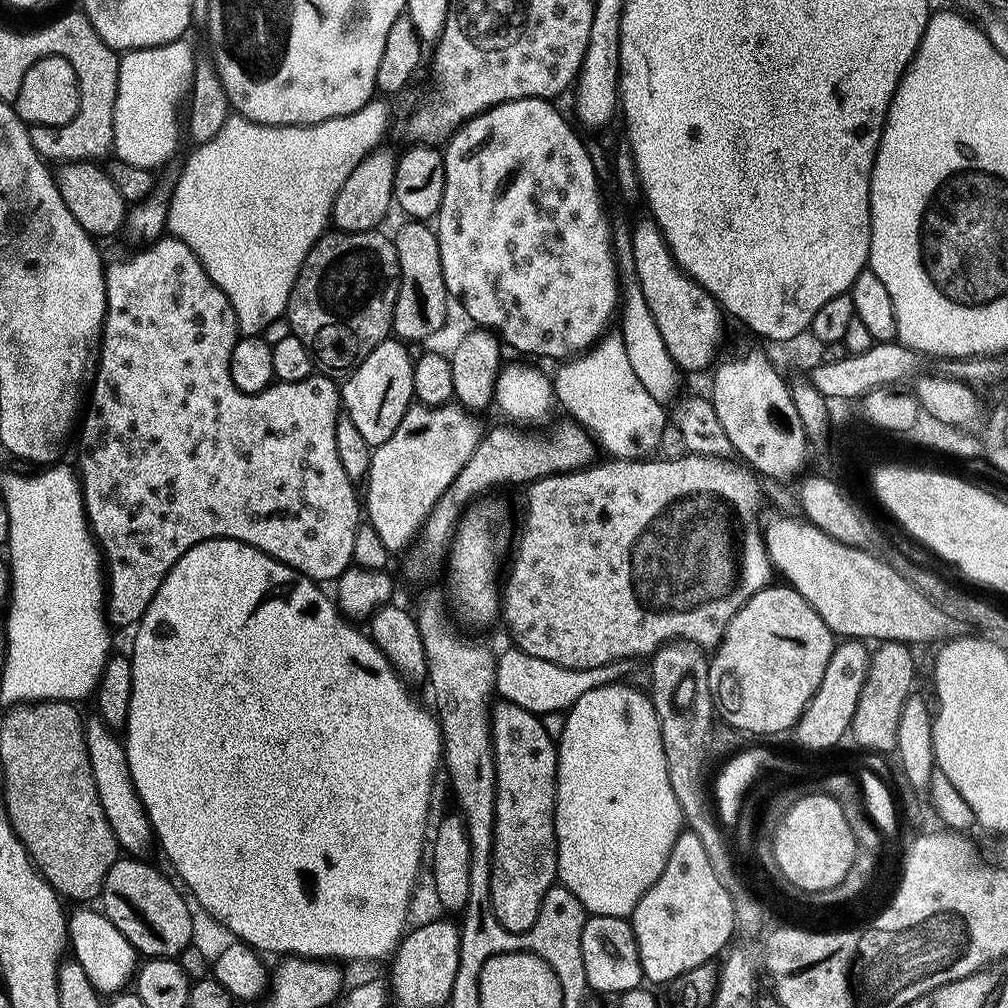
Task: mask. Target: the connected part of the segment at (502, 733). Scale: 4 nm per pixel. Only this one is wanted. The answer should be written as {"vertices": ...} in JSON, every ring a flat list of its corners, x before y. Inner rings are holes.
{"vertices":[[497,699,490,709,492,717,492,753,496,763,496,813,494,814,494,850,492,851,492,873,490,874,490,898,492,899,492,909,498,918,498,922,506,930,511,932,529,932,535,924,542,918,540,912,544,908,544,899,549,899,554,885,558,880,556,870,556,757,558,755,558,744,548,733,545,722,539,715,530,710,516,706,514,702,504,699]]}

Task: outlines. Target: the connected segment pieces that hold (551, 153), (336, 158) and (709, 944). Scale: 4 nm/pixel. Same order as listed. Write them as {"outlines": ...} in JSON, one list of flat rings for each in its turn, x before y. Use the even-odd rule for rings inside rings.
{"outlines":[[[534,98,511,100,489,108,473,120,461,124,443,145,446,190,442,194,440,213,434,217,434,231,438,238,438,250,442,258,442,274,448,287,449,297,464,307,464,312,473,320,473,325,496,334,505,345,516,352,525,352,525,357,549,356,555,362,563,362,588,351,601,336,609,331,608,323,621,307,621,273,616,273,616,256,612,253,612,228,600,201,600,184,596,181,596,164,588,153,580,136,560,117,555,103]],[[380,98,373,99,366,106,362,106,362,110,358,110,354,114,335,116,326,122,317,124,255,124,245,116,229,114,225,124,218,130,218,134,206,141,205,144,199,145,195,149,197,152,189,160,187,158,183,161,181,176,178,178,172,200,169,202,167,231,175,239,190,246,190,250,196,255,208,277,218,286,218,290,222,290,222,294,226,296,236,315,236,326,240,336,259,336,264,333,266,326,270,326,270,322,281,319,287,313,290,290,294,286,296,275,300,273,300,267,306,254,314,247,317,240,325,235,326,229,329,227,332,203,342,182,346,182,346,178,350,178,354,166,358,166,358,162,362,162,362,158,366,158,369,152,375,152,377,148,381,147,383,140,380,139,383,138,384,131,388,128,388,119,391,116,391,110,380,101]],[[681,831,680,837,670,850,662,874,652,883,650,890,646,890,646,894,642,894,642,898,636,903,630,923,636,935,636,945,640,955,640,965,644,971,644,980,648,982,653,980,656,984,664,984,667,980,676,982,682,974,719,957,729,947,728,939,731,936,733,938,737,931,735,902,732,901,726,888,718,882,718,877,714,874,709,859,706,858,705,847,702,846,701,839,694,832]]]}

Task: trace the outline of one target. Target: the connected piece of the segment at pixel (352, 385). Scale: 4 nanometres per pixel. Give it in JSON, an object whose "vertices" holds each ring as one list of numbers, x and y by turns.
{"vertices":[[399,339,383,340,365,360,360,361,351,369,349,378,342,384,342,408,358,426,362,438,370,446,386,442,394,430,398,430,398,422,406,414,406,410,413,403,412,394,412,365,414,361,409,349]]}

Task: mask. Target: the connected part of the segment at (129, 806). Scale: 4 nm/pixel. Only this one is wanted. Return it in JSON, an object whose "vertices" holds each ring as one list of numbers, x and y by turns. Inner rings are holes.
{"vertices":[[93,718,85,723,84,737,90,754,90,771,94,773,94,786,98,790,98,802,102,802,102,811,106,813,106,822,110,822,116,843,125,853,144,854,154,844,152,824,132,781,125,741,116,736,119,735,105,720]]}

